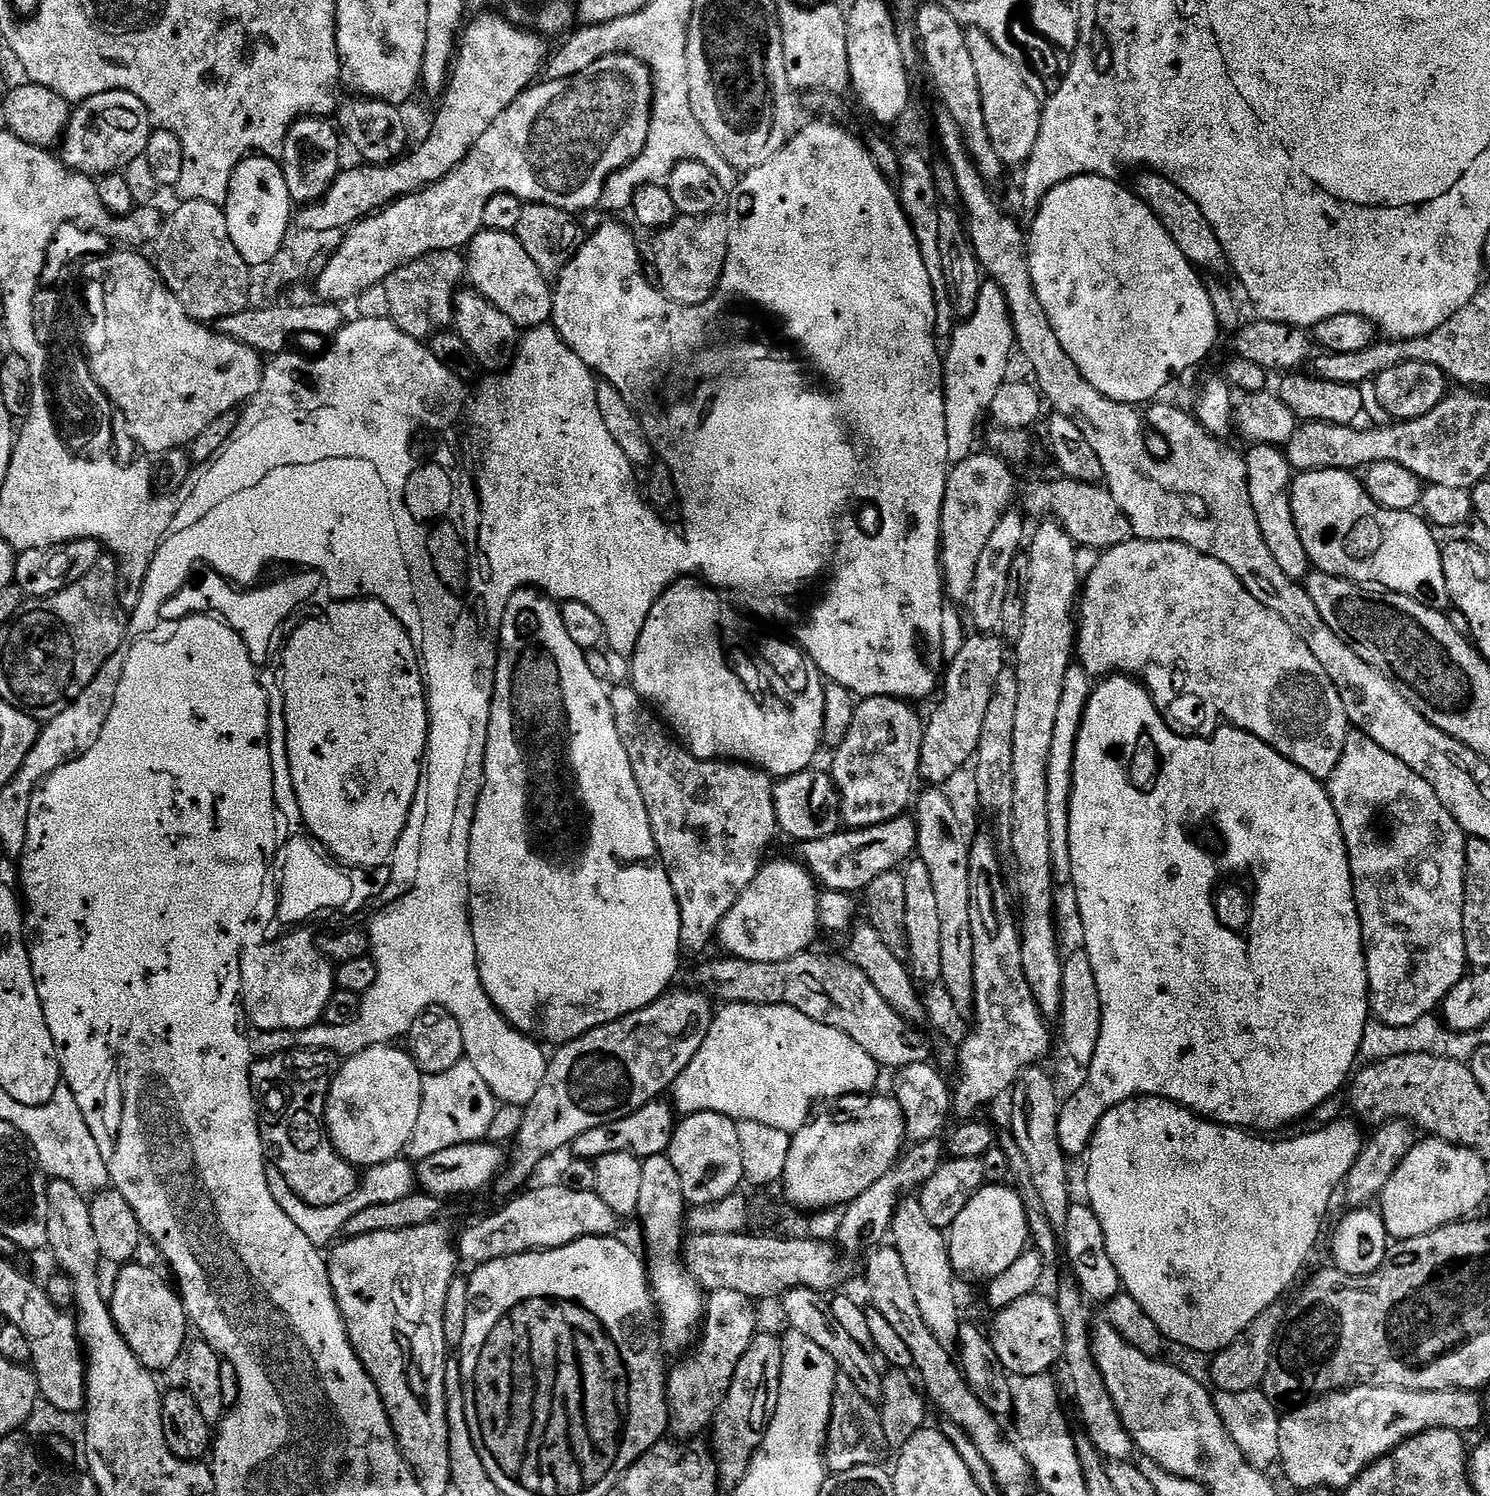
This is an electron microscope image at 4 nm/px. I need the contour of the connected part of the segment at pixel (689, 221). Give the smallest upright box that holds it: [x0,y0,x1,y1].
[655,215,728,304]

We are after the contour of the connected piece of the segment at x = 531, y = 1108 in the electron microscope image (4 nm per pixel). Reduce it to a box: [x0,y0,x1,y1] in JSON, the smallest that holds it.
[498,990,714,1194]

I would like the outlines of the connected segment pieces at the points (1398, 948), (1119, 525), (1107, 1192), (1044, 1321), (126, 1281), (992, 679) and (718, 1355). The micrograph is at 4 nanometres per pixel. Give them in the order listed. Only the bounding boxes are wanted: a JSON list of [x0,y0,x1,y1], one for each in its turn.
[[1326,731,1469,1027],[1024,478,1133,550],[1086,1096,1366,1354],[990,1294,1064,1378],[110,1262,190,1370],[919,634,1006,786],[666,1291,757,1438]]

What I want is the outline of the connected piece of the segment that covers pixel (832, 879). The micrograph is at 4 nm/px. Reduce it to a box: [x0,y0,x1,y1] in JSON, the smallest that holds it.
[797,815,917,894]

